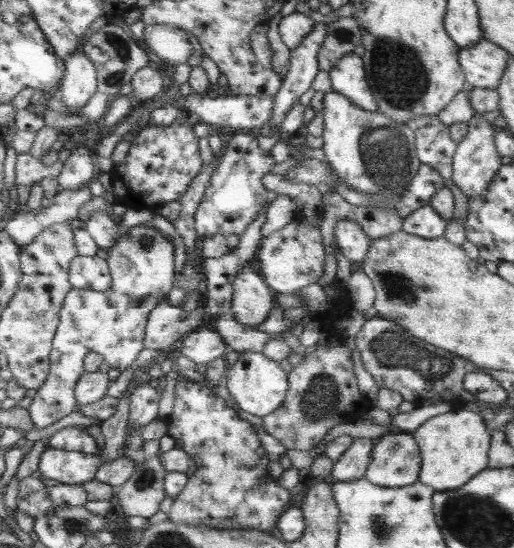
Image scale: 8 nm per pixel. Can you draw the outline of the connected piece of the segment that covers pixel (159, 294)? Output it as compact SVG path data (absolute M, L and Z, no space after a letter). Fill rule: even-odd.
M142 225L125 229L124 238L108 253L108 262L114 277L112 288L102 292L74 288L67 296L65 307L61 312L61 326L58 328L54 341L54 350L51 355L53 366L50 369L49 379L38 390L29 408L38 429L48 428L79 410L80 402L76 397L76 389L83 377L86 358L90 353L105 356L114 374L127 372L136 364L136 360L140 358L142 350L146 347L145 340L151 312L174 290L176 272L178 272L176 270L176 243L155 227Z

